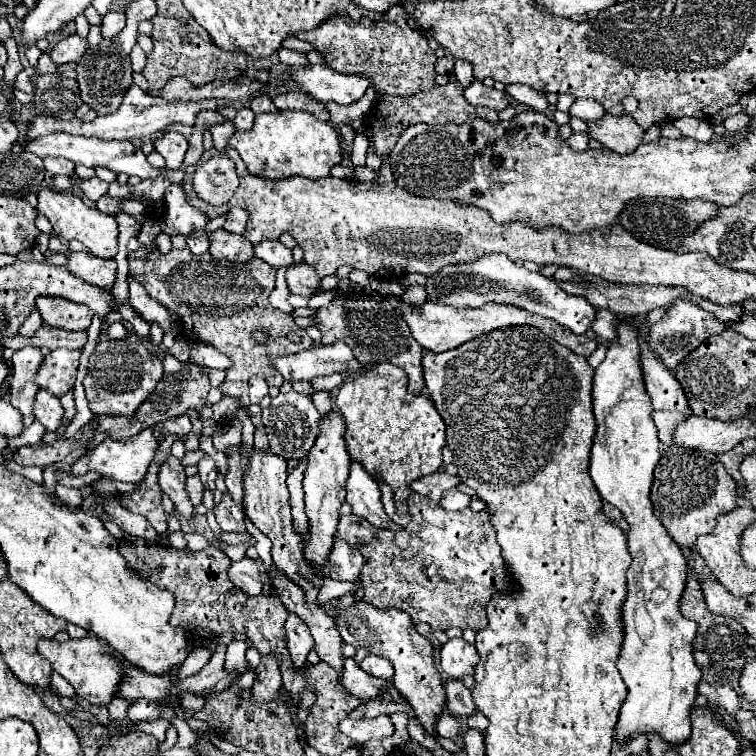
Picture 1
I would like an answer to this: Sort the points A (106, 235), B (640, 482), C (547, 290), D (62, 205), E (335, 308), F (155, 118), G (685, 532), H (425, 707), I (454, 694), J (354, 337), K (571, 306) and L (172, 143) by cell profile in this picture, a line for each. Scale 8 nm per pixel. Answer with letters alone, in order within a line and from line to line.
A D
B
C K
E J
F
G
H
I
L

